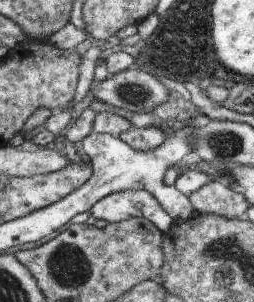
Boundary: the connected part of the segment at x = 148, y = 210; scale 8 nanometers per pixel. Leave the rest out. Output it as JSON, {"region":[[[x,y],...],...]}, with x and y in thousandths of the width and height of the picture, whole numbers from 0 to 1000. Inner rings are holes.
{"region":[[[551,626],[421,646],[374,669],[350,705],[350,715],[425,738],[559,719],[594,735],[634,775],[681,762],[689,738],[689,728],[630,689],[626,669],[614,669],[602,649]]]}

